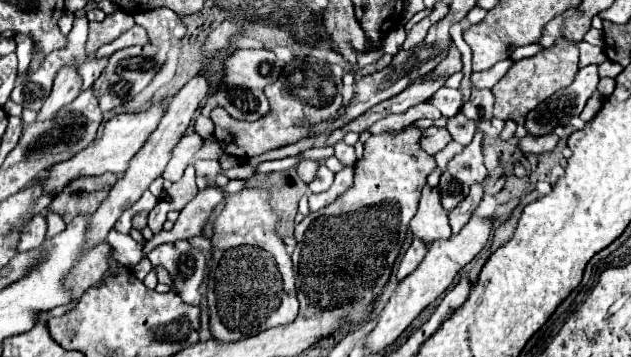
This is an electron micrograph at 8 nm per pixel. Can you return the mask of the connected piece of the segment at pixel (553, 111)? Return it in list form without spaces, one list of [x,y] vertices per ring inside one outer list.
[[[585,67],[579,69],[575,75],[575,81],[563,89],[561,93],[555,93],[547,101],[543,101],[539,107],[535,107],[527,119],[525,129],[529,135],[549,135],[555,127],[567,125],[571,117],[579,115],[593,91],[597,89],[599,75],[597,67]]]

